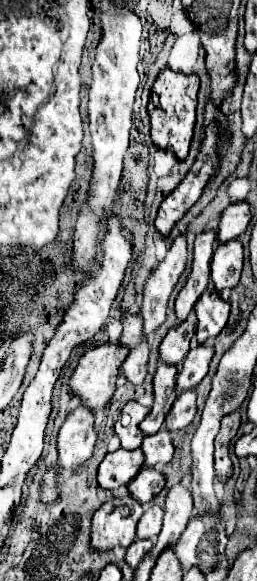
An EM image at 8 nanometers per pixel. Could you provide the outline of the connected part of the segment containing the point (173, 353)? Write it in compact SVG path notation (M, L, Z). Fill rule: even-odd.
M180 322L180 324L172 326L160 344L162 362L180 366L180 362L184 360L184 356L190 350L190 340L194 334L196 334L196 326L190 322Z

